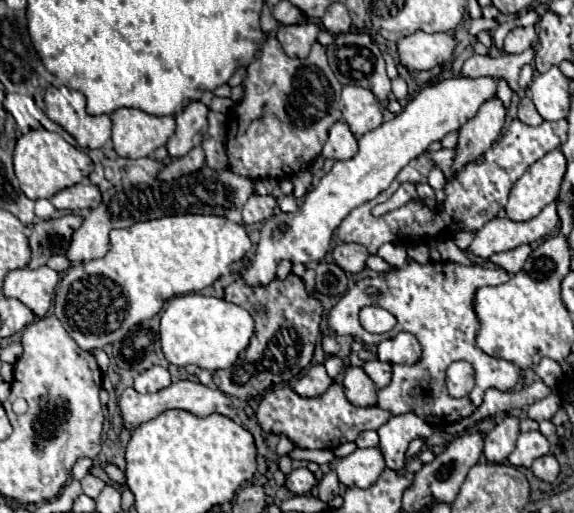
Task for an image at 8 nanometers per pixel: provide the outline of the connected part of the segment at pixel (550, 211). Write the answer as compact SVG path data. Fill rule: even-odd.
M548 204L536 218L528 222L512 222L510 218L494 218L486 222L474 236L470 252L480 258L490 258L492 254L514 250L522 244L532 244L540 238L552 234L558 226L556 204Z

